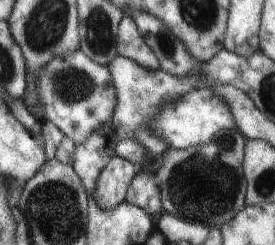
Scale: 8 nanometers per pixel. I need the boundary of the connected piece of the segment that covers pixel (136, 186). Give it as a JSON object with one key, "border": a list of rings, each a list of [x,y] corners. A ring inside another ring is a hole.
{"border":[[[140,171],[132,179],[132,183],[128,185],[128,193],[126,193],[126,201],[124,203],[140,207],[148,215],[160,213],[162,199],[160,199],[160,189],[158,187],[160,185],[156,181],[156,173],[144,173],[144,171]]]}

